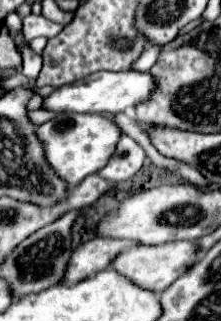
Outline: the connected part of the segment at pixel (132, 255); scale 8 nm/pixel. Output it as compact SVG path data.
M173 241L173 243L163 243L163 245L133 245L131 249L119 253L113 259L113 269L133 281L135 285L153 291L155 295L161 295L189 265L193 265L193 259L197 255L197 243L191 241Z

